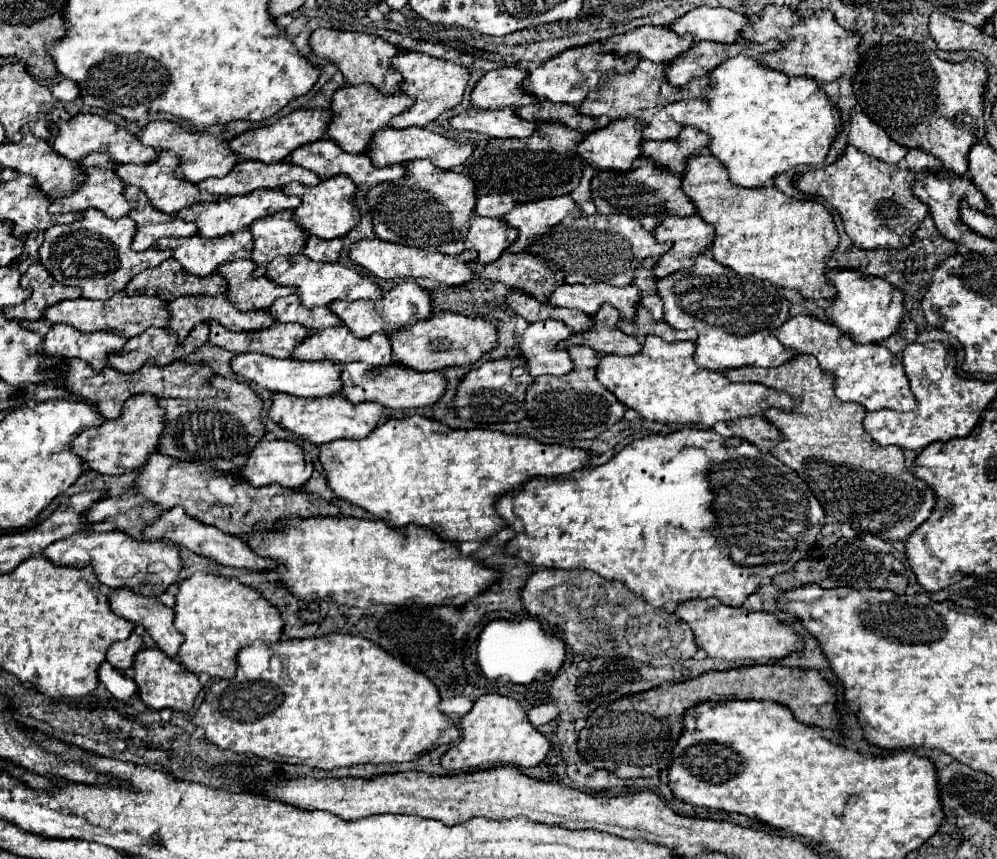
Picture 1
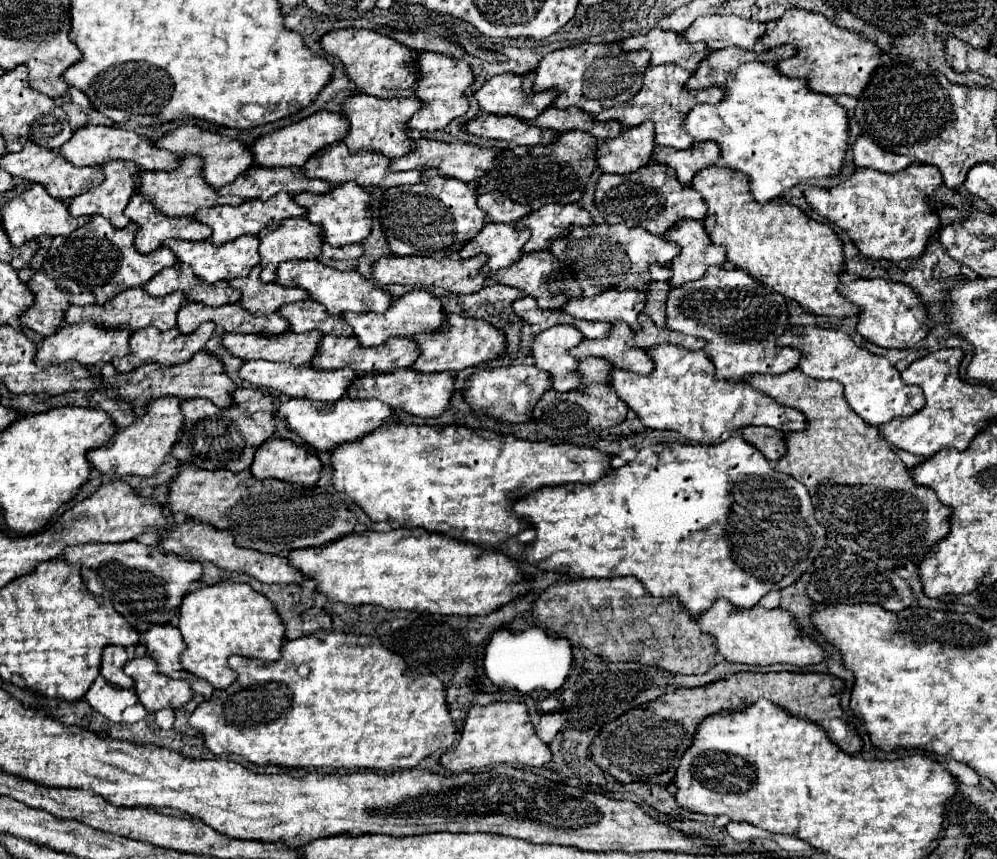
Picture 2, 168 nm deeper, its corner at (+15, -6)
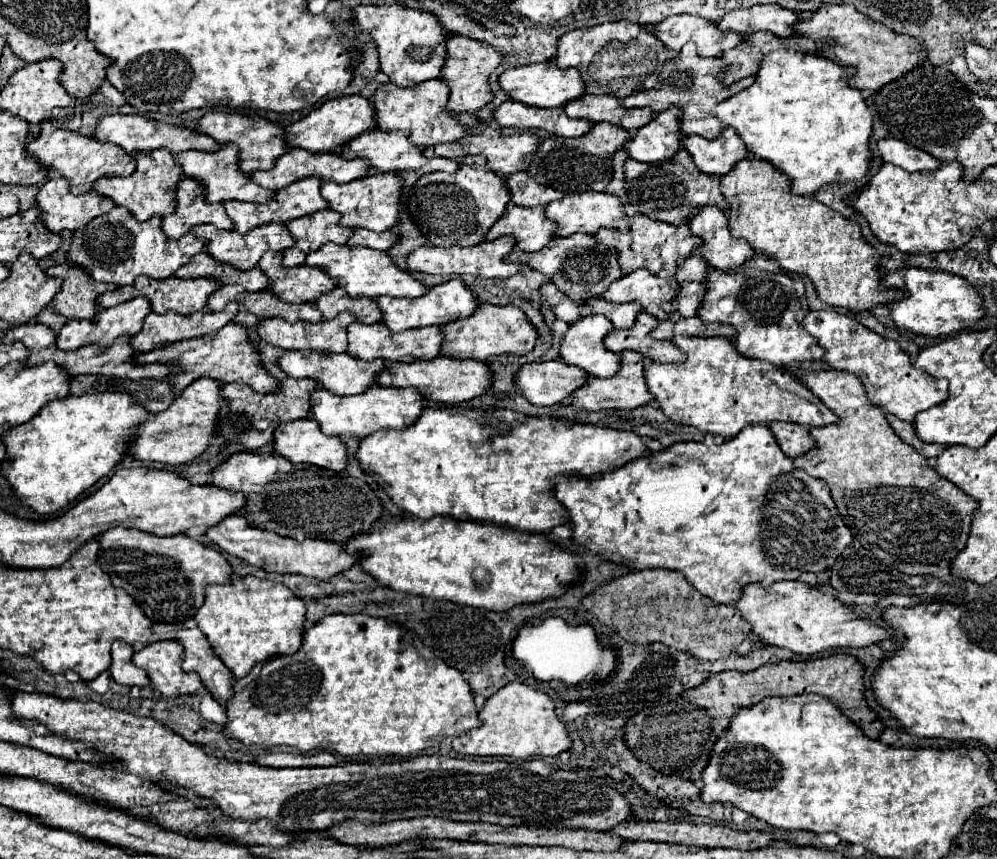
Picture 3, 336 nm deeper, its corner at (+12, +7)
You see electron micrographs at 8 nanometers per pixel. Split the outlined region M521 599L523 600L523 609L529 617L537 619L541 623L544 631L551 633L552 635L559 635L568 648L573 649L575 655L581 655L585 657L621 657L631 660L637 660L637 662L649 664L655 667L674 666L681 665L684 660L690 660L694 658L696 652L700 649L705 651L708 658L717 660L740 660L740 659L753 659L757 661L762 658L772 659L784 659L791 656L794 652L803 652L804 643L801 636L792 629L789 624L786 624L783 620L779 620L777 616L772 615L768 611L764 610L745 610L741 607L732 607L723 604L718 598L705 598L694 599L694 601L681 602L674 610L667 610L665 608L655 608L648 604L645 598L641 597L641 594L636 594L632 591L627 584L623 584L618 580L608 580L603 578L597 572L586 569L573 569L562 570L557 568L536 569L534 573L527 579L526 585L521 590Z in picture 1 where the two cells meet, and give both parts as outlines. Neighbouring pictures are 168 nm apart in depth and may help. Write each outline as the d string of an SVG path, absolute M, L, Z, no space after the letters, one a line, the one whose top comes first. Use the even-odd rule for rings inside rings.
M546 568L546 569L536 569L534 573L527 579L526 585L523 586L521 590L521 599L523 600L523 609L529 617L537 619L541 623L544 631L551 633L552 635L559 635L568 648L573 649L575 655L581 655L585 657L621 657L631 660L637 660L637 662L649 664L655 667L664 666L674 666L681 665L684 660L690 660L694 658L696 652L700 650L698 643L696 643L696 638L694 631L688 624L683 622L678 616L675 616L672 610L667 610L665 608L655 608L654 606L648 604L645 598L641 597L641 594L636 594L632 591L627 584L623 584L618 580L608 580L603 578L597 572L586 569L573 569L573 570L562 570L557 568Z
M712 597L681 602L672 612L692 628L698 647L710 659L784 659L794 652L804 650L801 636L789 624L768 611L728 606L720 599Z

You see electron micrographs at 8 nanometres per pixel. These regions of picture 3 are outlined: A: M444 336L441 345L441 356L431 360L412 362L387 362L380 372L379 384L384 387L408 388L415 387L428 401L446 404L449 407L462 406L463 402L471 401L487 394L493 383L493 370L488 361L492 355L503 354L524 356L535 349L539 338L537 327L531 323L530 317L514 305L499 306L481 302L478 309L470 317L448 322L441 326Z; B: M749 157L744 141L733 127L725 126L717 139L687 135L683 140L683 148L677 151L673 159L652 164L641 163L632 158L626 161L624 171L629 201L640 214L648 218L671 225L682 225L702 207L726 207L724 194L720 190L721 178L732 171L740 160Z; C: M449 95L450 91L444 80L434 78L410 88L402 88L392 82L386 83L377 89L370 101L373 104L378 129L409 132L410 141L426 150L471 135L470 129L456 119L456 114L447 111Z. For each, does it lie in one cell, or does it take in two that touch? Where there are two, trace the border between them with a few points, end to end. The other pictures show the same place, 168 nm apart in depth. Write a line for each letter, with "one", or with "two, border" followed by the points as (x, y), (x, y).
A: two, border (441, 356), (476, 358), (485, 362)
B: two, border (683, 147), (692, 161), (703, 172), (716, 174), (720, 178)
C: one

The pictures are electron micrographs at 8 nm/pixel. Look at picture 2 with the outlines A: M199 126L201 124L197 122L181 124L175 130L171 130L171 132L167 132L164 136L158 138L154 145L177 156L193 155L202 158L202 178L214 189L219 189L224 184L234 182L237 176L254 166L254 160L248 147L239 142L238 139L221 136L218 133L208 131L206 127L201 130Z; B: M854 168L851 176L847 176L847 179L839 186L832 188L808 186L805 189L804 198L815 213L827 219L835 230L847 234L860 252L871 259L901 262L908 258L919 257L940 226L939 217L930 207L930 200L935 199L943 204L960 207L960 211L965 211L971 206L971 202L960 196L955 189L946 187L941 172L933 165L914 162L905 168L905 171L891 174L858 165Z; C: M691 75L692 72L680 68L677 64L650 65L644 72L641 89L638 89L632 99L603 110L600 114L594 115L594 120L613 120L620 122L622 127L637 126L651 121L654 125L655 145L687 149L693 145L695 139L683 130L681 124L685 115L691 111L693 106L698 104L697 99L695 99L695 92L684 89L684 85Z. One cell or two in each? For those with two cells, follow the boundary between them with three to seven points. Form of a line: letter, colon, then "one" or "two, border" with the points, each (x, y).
A: one
B: one
C: one

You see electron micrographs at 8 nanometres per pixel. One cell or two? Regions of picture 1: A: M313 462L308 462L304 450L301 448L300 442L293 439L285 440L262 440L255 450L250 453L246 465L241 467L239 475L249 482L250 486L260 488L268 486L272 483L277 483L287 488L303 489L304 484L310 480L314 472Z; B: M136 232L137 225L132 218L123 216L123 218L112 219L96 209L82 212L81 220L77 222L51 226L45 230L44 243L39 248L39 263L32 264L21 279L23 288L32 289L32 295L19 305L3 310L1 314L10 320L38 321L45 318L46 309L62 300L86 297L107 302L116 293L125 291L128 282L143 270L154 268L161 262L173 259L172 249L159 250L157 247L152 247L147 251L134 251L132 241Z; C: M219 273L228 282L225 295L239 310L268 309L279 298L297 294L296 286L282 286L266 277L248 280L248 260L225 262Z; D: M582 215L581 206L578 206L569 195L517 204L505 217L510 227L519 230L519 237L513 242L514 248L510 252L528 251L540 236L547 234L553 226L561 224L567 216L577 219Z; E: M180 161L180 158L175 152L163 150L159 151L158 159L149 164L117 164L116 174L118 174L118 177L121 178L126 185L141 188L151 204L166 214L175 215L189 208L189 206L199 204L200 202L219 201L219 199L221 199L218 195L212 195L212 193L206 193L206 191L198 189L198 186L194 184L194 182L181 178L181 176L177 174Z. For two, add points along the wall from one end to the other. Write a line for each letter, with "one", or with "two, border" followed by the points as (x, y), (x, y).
A: one
B: two, border (39, 263), (61, 283), (76, 286), (81, 291), (82, 296)
C: one
D: one
E: one

